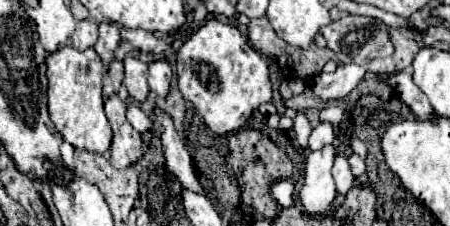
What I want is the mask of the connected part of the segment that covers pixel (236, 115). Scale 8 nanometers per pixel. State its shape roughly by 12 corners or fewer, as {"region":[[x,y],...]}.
{"region":[[207,20],[177,50],[179,90],[215,134],[271,100],[239,28]]}

